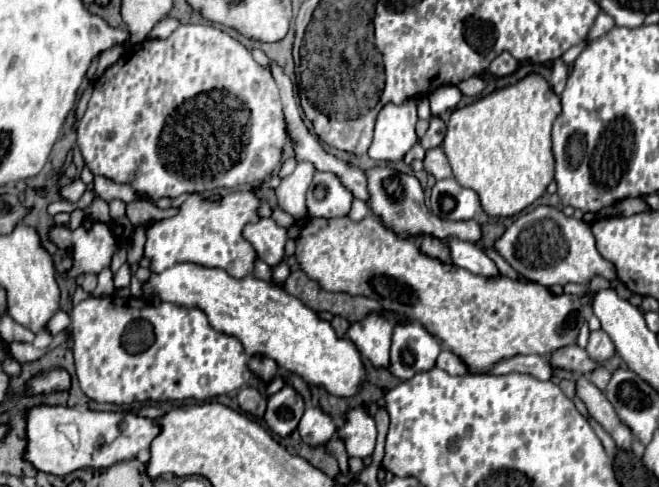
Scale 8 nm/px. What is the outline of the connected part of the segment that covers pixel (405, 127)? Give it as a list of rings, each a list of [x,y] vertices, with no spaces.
[[[415,101],[403,105],[385,105],[375,123],[375,137],[367,155],[375,161],[401,161],[417,143]]]

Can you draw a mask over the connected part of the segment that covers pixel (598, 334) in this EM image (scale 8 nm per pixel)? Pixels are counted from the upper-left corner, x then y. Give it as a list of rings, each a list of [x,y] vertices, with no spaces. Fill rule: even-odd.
[[[599,329],[599,331],[589,333],[589,343],[587,343],[585,351],[593,361],[603,363],[615,355],[615,345],[609,339],[609,335],[603,329]]]

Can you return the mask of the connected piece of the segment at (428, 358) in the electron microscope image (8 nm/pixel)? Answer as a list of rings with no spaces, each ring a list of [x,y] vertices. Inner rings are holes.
[[[421,323],[395,325],[391,345],[391,373],[399,379],[411,379],[417,373],[431,371],[439,353],[443,351],[437,341]]]

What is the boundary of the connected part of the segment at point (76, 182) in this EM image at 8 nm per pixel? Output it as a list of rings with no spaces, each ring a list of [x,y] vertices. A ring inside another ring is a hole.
[[[73,179],[71,183],[67,183],[67,185],[61,187],[61,195],[63,195],[67,201],[75,203],[75,201],[81,199],[81,195],[85,193],[85,189],[87,189],[87,185],[85,185],[81,179]]]

